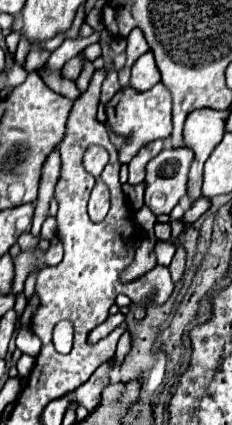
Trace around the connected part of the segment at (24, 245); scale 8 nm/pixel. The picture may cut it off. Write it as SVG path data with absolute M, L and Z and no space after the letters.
M24 233L18 238L17 243L22 250L34 252L39 241L40 237L33 236L31 233Z

